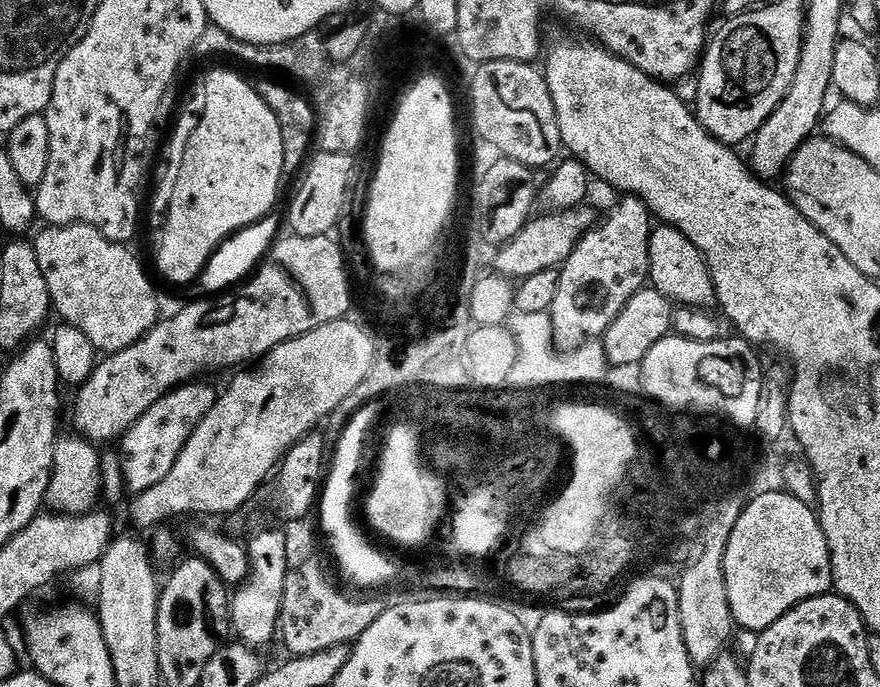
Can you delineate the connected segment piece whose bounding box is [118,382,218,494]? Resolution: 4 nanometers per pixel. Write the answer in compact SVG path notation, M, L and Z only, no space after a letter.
M204 382L182 384L173 392L167 392L162 398L158 398L158 402L154 402L154 406L150 406L150 410L146 410L146 414L142 414L138 422L134 422L132 429L120 437L118 455L124 486L129 493L150 490L150 486L162 482L162 478L166 478L166 474L174 470L178 454L182 454L186 442L190 442L202 418L206 418L206 414L210 414L216 404L217 389L200 383Z

